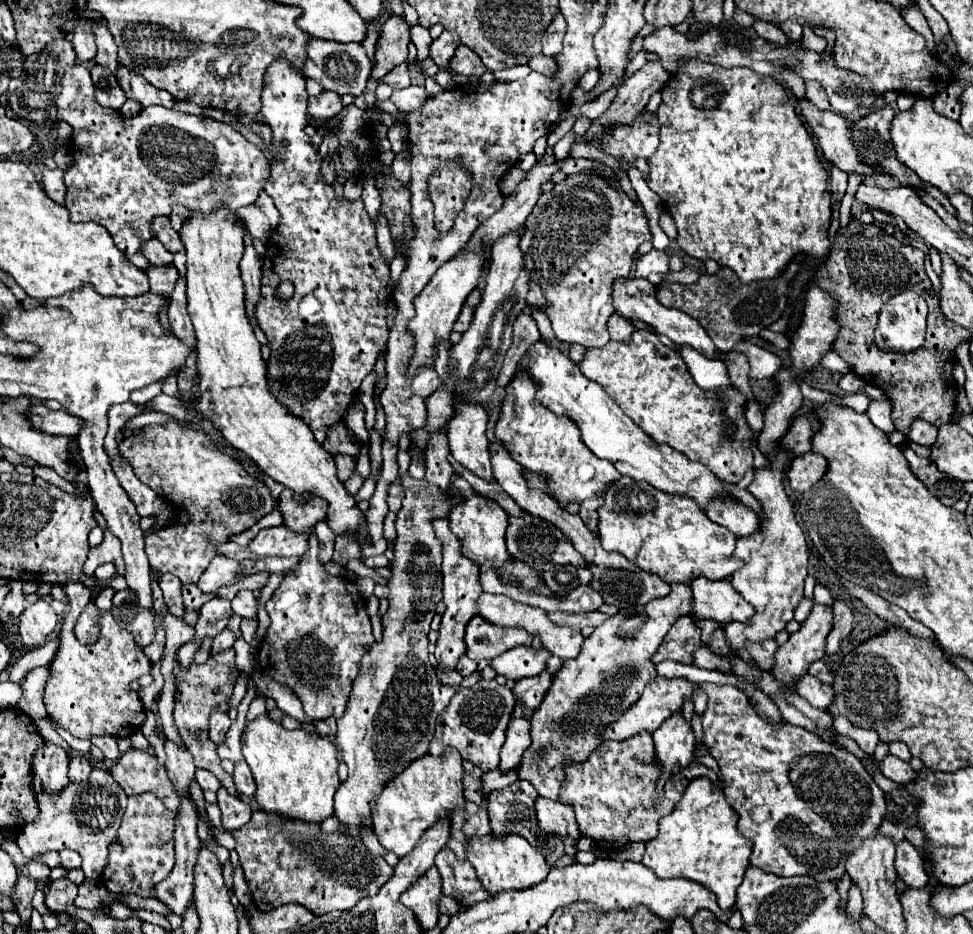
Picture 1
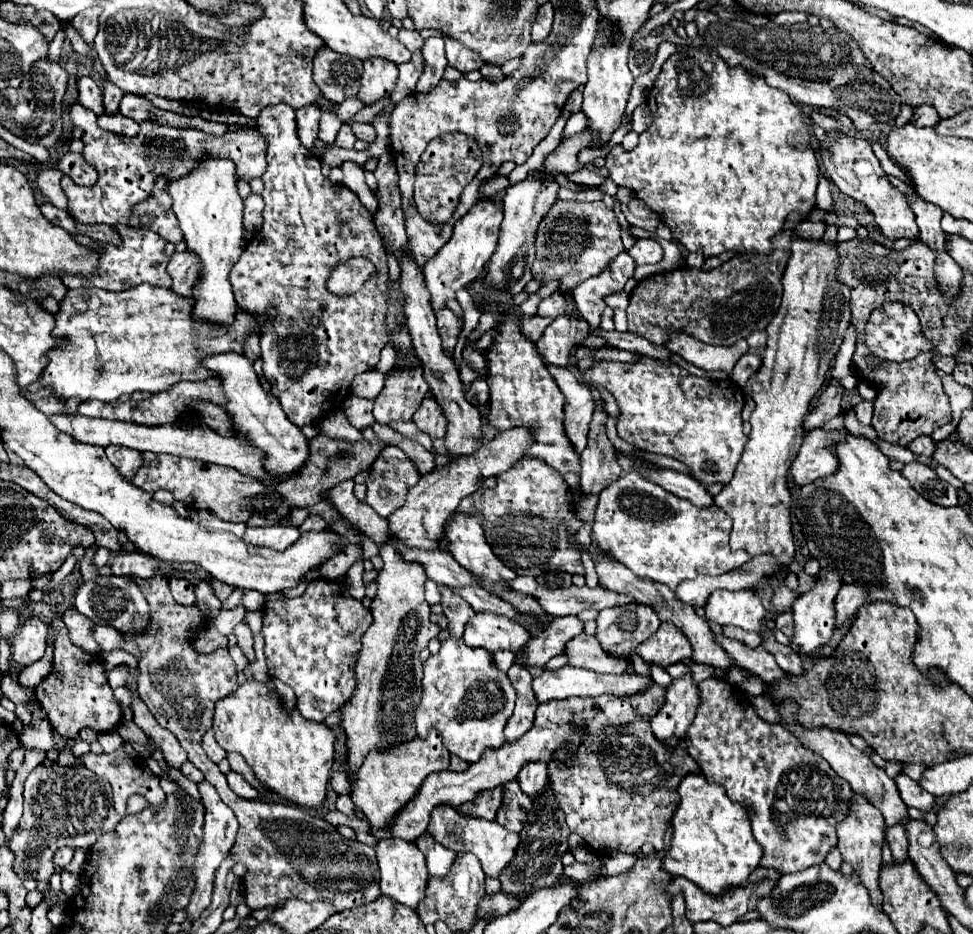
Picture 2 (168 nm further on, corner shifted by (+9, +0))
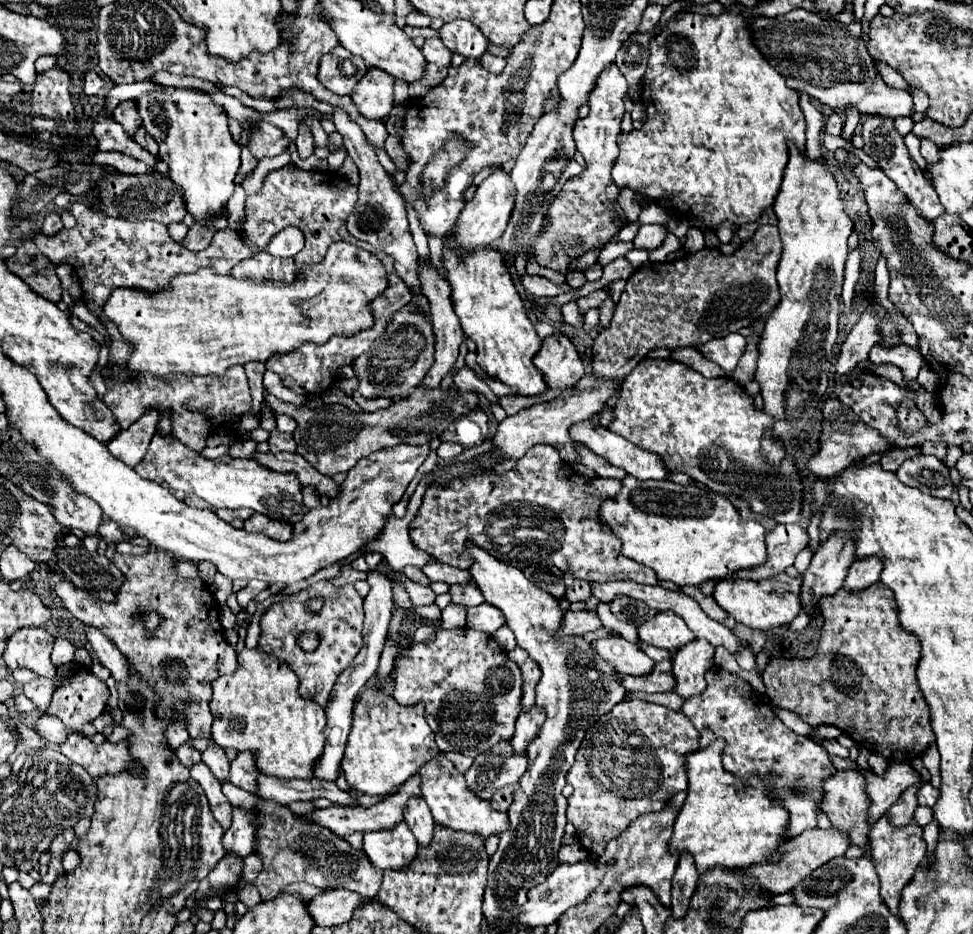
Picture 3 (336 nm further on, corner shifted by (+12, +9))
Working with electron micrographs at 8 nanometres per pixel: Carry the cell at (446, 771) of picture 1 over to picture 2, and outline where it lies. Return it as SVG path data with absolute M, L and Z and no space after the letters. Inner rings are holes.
M429 729L427 739L415 737L405 745L395 745L391 749L373 751L365 757L361 769L357 769L353 785L351 785L351 799L353 803L363 809L367 821L375 827L385 827L399 809L419 791L421 783L429 773L443 771L449 767L449 751L443 747L437 729Z

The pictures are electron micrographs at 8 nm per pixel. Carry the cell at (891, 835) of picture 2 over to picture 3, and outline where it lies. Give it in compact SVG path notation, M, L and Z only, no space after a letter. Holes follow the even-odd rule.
M908 788L900 796L900 800L888 808L886 816L890 818L890 824L894 828L904 828L904 826L908 826L912 822L912 814L914 814L914 810L918 806L918 802L916 802L916 790L918 788Z

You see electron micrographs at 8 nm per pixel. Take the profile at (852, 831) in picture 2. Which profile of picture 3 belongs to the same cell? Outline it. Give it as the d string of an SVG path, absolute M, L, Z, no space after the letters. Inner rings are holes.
M856 770L836 772L836 776L826 780L826 800L822 802L822 812L830 818L834 828L848 832L852 846L858 846L858 848L870 846L868 808L870 808L870 796L866 792L866 780L860 772L856 772Z

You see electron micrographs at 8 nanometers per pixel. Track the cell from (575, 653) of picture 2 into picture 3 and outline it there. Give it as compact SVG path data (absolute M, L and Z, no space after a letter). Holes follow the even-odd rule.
M614 636L596 638L592 640L592 648L618 674L644 676L646 672L650 672L650 668L654 668L654 662L624 638L614 638Z

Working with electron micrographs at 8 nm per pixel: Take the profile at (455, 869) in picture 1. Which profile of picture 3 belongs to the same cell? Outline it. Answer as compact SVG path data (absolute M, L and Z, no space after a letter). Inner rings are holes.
M414 800L414 804L410 804L410 812L406 812L406 824L422 848L428 848L432 844L434 818L430 816L424 800Z

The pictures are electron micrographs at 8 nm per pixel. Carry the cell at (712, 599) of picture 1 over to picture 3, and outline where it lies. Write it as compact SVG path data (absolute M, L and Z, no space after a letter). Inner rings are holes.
M776 574L766 580L722 580L716 584L712 598L716 604L726 610L730 616L734 616L740 624L758 628L758 630L770 630L774 626L782 626L794 620L794 616L802 610L798 592L800 592L802 578L790 578L788 574Z

